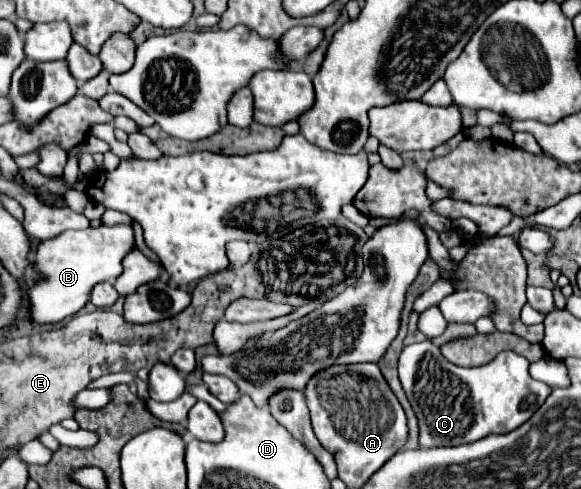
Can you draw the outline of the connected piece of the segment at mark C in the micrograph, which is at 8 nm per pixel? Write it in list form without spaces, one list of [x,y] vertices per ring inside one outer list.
[[[429,338],[404,347],[398,373],[404,393],[418,417],[418,443],[424,449],[464,445],[486,435],[510,433],[526,423],[550,395],[548,385],[534,381],[528,373],[528,361],[514,351],[504,351],[482,367],[466,369],[446,361]]]

